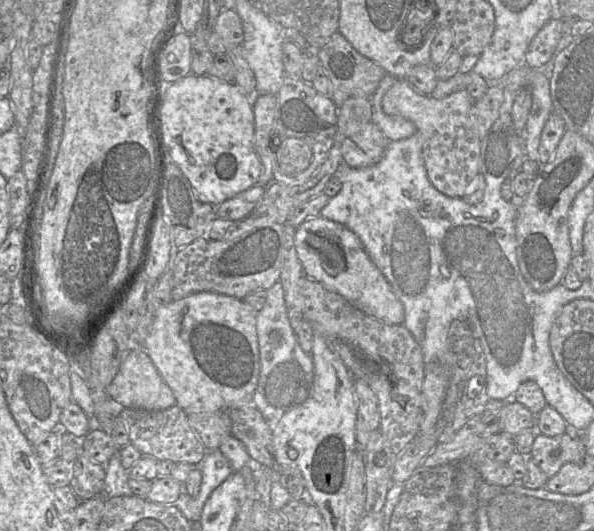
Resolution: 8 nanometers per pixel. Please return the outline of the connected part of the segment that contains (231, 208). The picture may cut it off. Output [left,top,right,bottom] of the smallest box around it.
[212,185,265,221]

